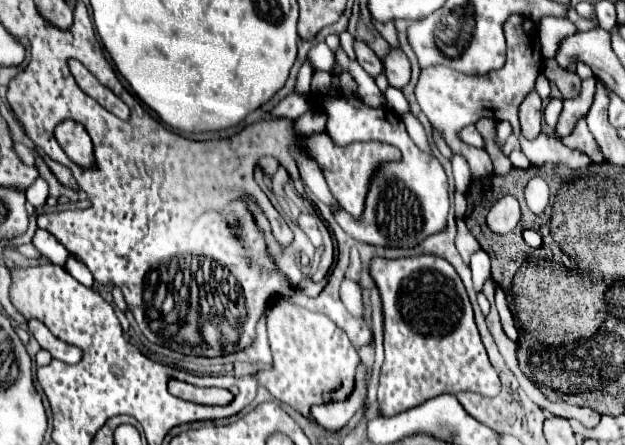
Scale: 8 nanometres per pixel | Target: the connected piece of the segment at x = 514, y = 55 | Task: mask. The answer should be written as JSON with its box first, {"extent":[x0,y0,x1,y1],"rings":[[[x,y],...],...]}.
{"extent":[415,16,541,182],"rings":[[[511,16],[503,24],[503,32],[507,38],[507,62],[503,68],[493,70],[485,76],[467,76],[453,72],[451,68],[445,68],[445,66],[429,66],[429,68],[421,70],[421,76],[419,76],[419,82],[415,88],[415,96],[417,96],[421,110],[429,118],[431,126],[443,136],[441,138],[435,132],[435,142],[437,142],[441,154],[451,158],[449,148],[453,150],[453,154],[461,154],[470,166],[473,182],[477,182],[477,180],[481,182],[492,175],[493,165],[484,149],[471,147],[465,142],[461,142],[459,130],[469,124],[475,124],[481,116],[491,116],[495,120],[509,120],[513,124],[515,134],[519,136],[517,108],[523,102],[523,98],[535,88],[535,78],[541,70],[541,46],[539,46],[537,24],[525,16]]]}

